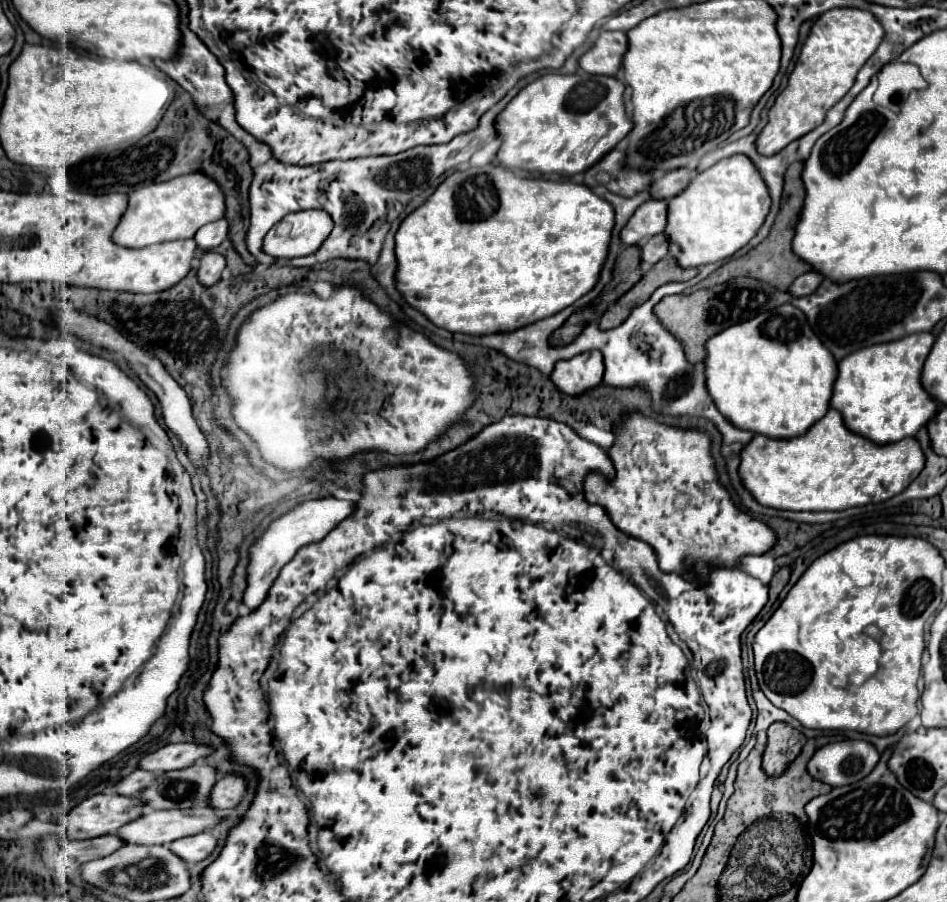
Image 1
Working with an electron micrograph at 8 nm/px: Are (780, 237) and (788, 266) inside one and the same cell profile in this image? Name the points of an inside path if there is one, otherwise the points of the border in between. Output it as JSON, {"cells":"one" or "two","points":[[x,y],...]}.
{"cells":"one","points":[[776,253]]}

